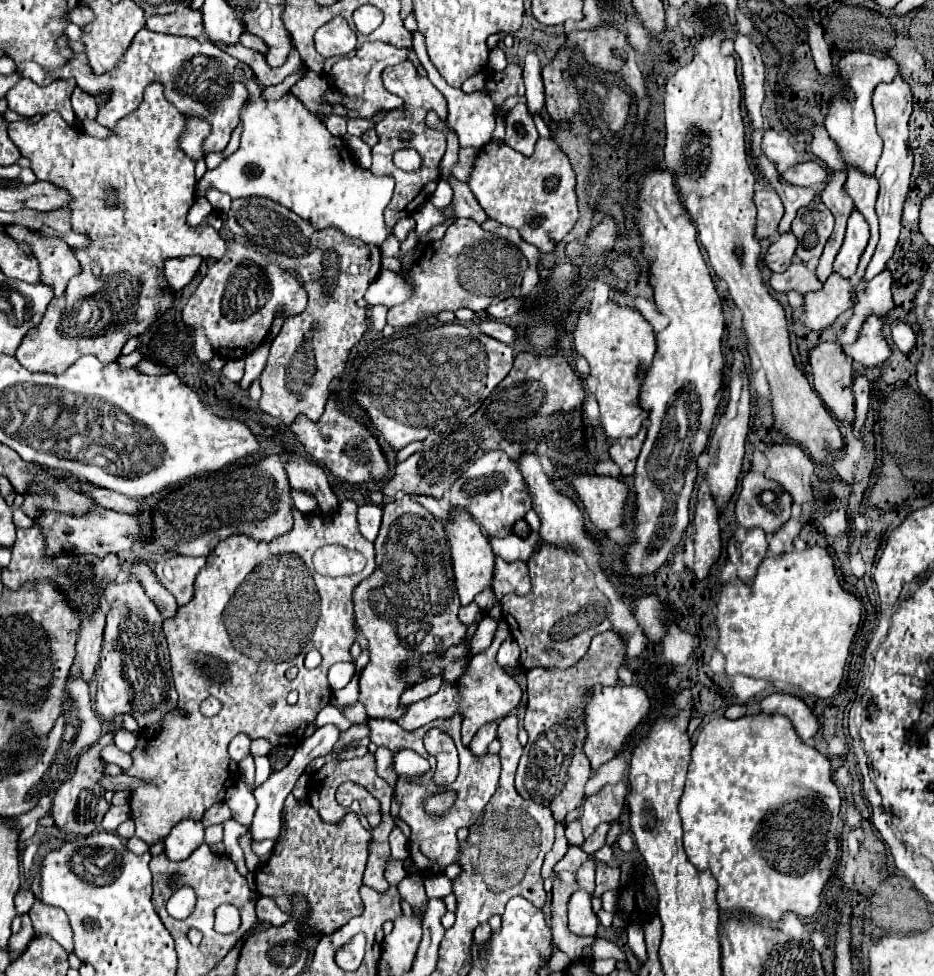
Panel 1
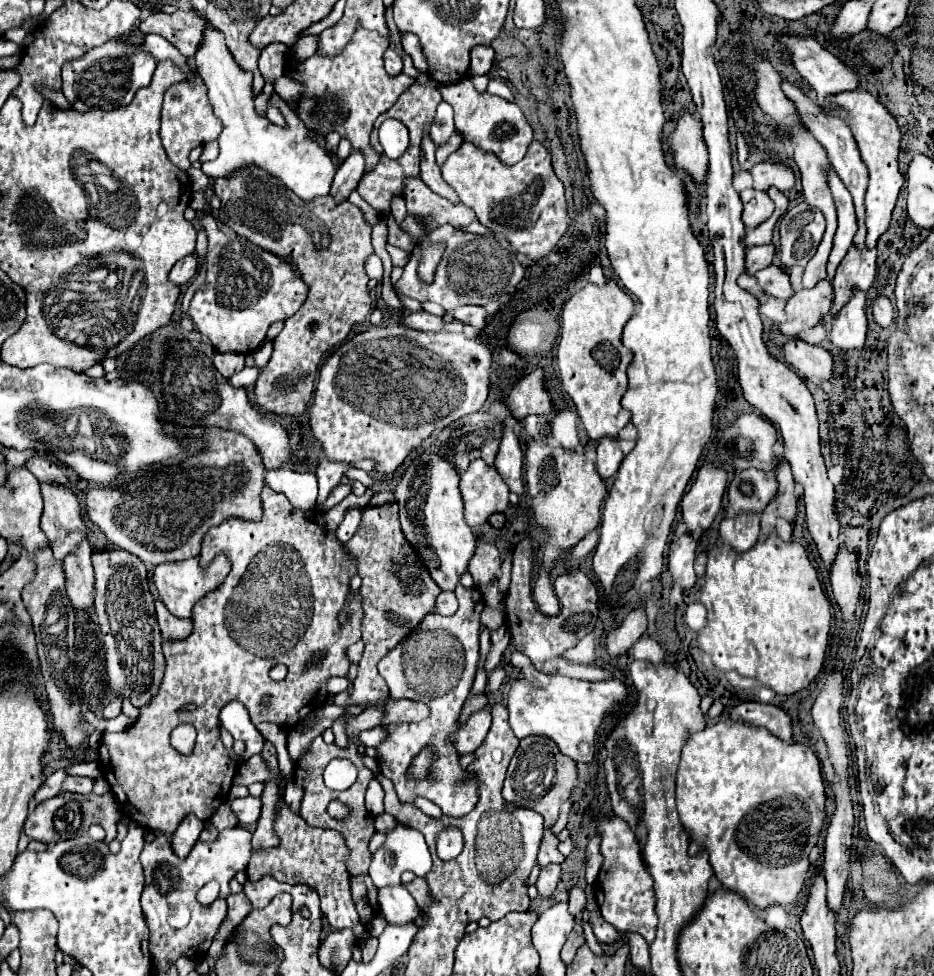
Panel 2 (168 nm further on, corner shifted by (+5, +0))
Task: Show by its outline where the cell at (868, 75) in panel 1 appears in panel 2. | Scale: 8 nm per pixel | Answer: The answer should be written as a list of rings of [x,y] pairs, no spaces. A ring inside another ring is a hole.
[[[782,36],[780,38],[782,44],[782,52],[790,52],[792,54],[792,62],[796,66],[796,70],[802,74],[802,78],[806,78],[810,82],[810,86],[816,90],[818,94],[818,104],[822,106],[830,106],[828,96],[836,96],[844,90],[854,90],[860,86],[860,74],[854,66],[850,66],[844,58],[834,56],[832,52],[828,52],[822,44],[818,44],[814,38],[802,38],[802,36]]]

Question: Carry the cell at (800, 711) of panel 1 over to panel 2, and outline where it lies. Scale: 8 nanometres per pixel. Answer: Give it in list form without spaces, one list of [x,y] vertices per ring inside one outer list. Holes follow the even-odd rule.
[[[742,702],[738,704],[730,718],[734,720],[744,720],[748,724],[754,726],[764,726],[768,728],[774,736],[786,740],[786,742],[794,742],[792,740],[792,718],[778,706],[774,704],[760,704],[760,702]]]

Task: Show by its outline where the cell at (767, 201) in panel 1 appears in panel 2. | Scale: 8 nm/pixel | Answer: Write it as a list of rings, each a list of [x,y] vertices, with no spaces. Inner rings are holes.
[[[754,188],[742,190],[740,198],[744,204],[742,222],[746,224],[746,228],[756,228],[764,220],[768,220],[774,212],[774,202],[764,190],[754,190]]]

